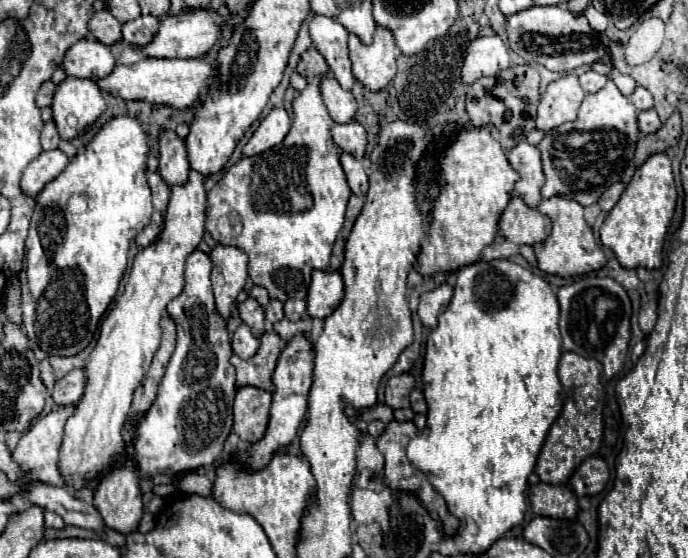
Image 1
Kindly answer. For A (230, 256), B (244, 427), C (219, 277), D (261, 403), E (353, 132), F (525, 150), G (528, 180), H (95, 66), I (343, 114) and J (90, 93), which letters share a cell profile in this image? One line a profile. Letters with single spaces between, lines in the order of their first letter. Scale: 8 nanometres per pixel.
A C
B D
E
F G
H
I
J

